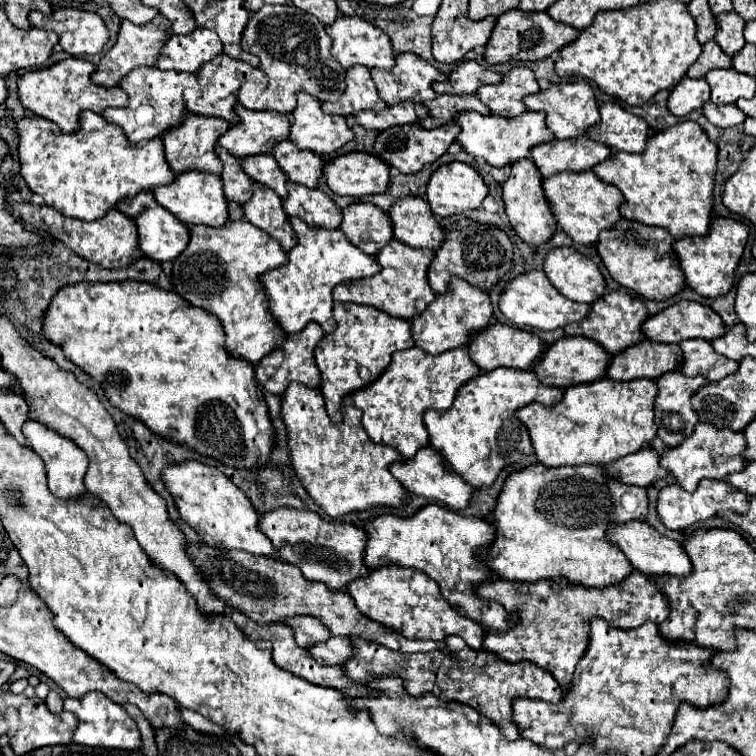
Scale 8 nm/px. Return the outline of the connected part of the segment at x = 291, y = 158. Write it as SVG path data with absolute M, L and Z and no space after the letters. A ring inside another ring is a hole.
M288 139L276 143L272 155L278 161L280 169L294 183L302 183L302 185L312 189L312 187L316 187L318 179L322 177L322 157L316 153L298 149Z

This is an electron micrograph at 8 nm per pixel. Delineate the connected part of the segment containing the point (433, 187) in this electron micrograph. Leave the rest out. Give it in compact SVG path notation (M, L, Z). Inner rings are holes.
M460 161L440 165L426 185L426 201L438 217L478 209L486 195L488 187L482 177L470 165Z

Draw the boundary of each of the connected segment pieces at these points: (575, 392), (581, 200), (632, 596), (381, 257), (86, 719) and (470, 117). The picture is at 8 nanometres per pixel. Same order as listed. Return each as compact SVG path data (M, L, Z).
M600 379L594 383L582 383L568 387L564 391L562 401L554 407L544 407L542 403L532 403L516 411L516 417L526 425L530 433L530 441L534 447L534 453L538 461L546 467L576 467L576 465L606 465L610 461L616 461L628 453L636 453L638 449L646 447L652 437L656 435L656 425L654 425L654 413L652 413L652 403L656 397L658 389L654 381L622 381L614 383L610 379Z
M592 171L556 173L552 177L544 177L542 187L558 227L580 245L594 245L598 241L600 231L608 229L620 217L618 205L622 203L622 193L614 185L598 179Z
M638 571L630 573L630 577L622 579L620 583L602 589L572 585L566 581L540 581L536 583L536 587L532 587L528 583L510 583L504 579L494 579L478 583L474 587L474 593L482 599L500 603L508 615L518 617L518 621L514 621L506 631L486 629L482 649L496 653L498 657L510 663L528 659L534 665L550 671L562 687L570 685L574 667L586 651L588 621L592 617L602 617L604 621L620 629L632 629L640 627L646 621L660 623L668 615L666 599L662 599L662 593L656 591L652 575Z
M392 239L376 255L378 265L382 267L380 273L376 273L374 277L340 283L338 287L334 287L332 297L338 301L372 305L372 307L376 307L376 309L380 309L392 317L412 319L414 315L422 313L436 297L428 285L428 279L426 279L426 269L428 269L432 259L434 259L432 249L416 249L416 247L404 245L398 239Z
M92 691L80 699L64 699L64 711L70 711L78 719L78 727L74 729L72 741L88 747L114 747L114 749L138 749L138 727L136 721L126 713L126 709L114 701L110 701L104 693Z
M458 111L456 123L462 127L456 143L474 157L484 157L492 167L504 167L522 157L530 155L530 147L538 143L552 141L554 135L544 125L542 111L526 111L518 117L498 117L498 115L480 115L476 111Z

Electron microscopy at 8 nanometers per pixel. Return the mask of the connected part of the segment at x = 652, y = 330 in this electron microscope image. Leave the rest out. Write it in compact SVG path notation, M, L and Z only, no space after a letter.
M680 301L650 315L642 323L642 331L650 341L680 343L684 339L712 341L714 337L720 337L726 327L712 307L708 309L708 305L698 301Z

